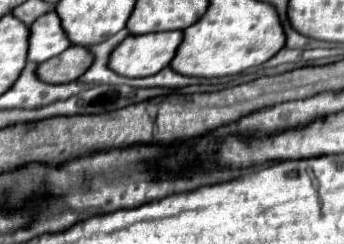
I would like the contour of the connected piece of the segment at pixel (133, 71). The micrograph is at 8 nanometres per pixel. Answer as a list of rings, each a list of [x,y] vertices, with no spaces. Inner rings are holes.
[[[181,31],[129,35],[111,51],[109,69],[123,77],[155,75],[169,67],[179,43]]]

